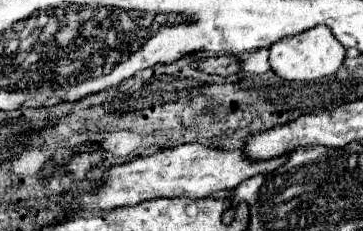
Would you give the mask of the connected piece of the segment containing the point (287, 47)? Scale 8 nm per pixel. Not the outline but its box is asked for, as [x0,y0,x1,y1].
[269,25,345,81]

